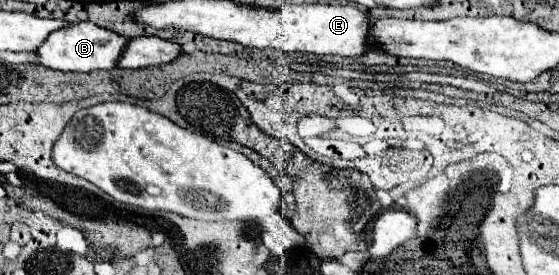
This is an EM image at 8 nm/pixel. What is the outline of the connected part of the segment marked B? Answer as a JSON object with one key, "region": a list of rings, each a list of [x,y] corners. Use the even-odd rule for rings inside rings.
{"region":[[[75,23],[49,33],[43,45],[35,51],[35,55],[39,57],[37,63],[41,63],[47,69],[89,73],[97,69],[113,69],[117,65],[117,55],[121,55],[121,51],[125,49],[125,43],[125,37],[119,37],[109,29],[97,27],[93,23]]]}

